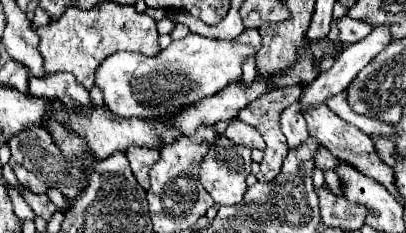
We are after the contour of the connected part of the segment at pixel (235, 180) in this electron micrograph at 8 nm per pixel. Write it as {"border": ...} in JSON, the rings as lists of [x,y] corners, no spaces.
{"border":[[[219,136],[217,144],[211,146],[209,156],[201,164],[199,178],[205,190],[221,206],[241,204],[247,192],[245,178],[251,172],[251,150],[235,146],[225,136]]]}

